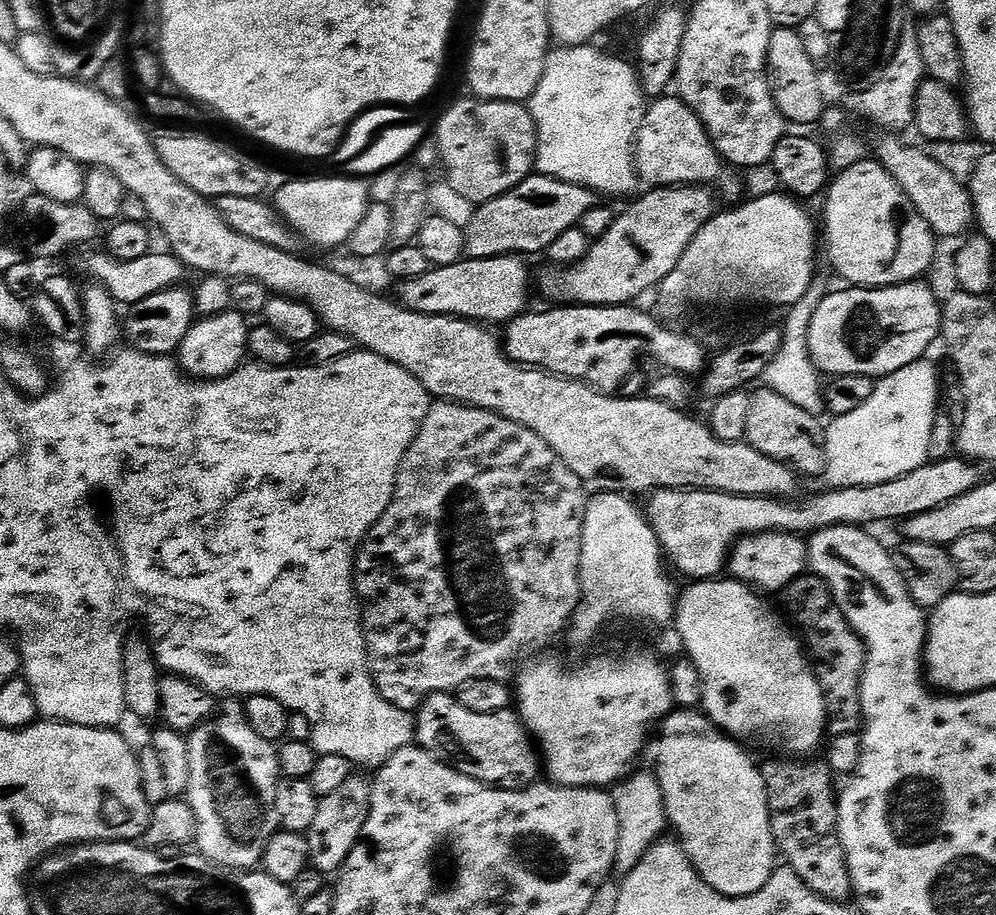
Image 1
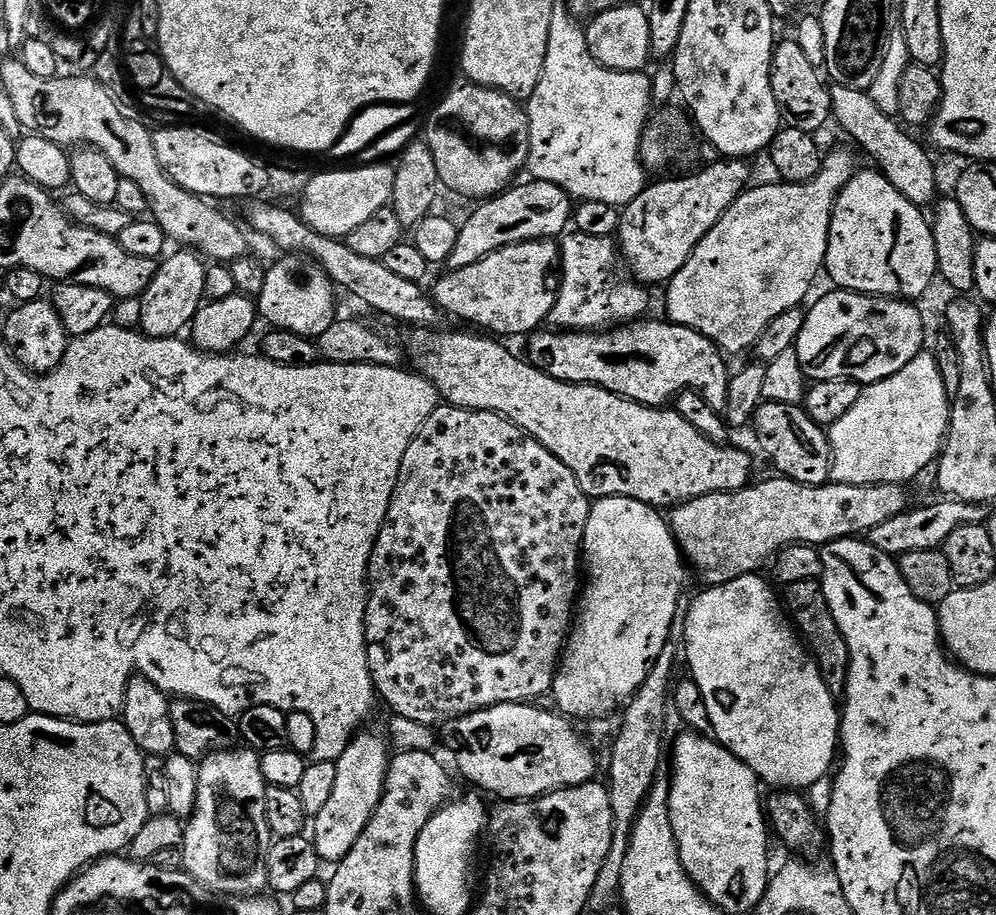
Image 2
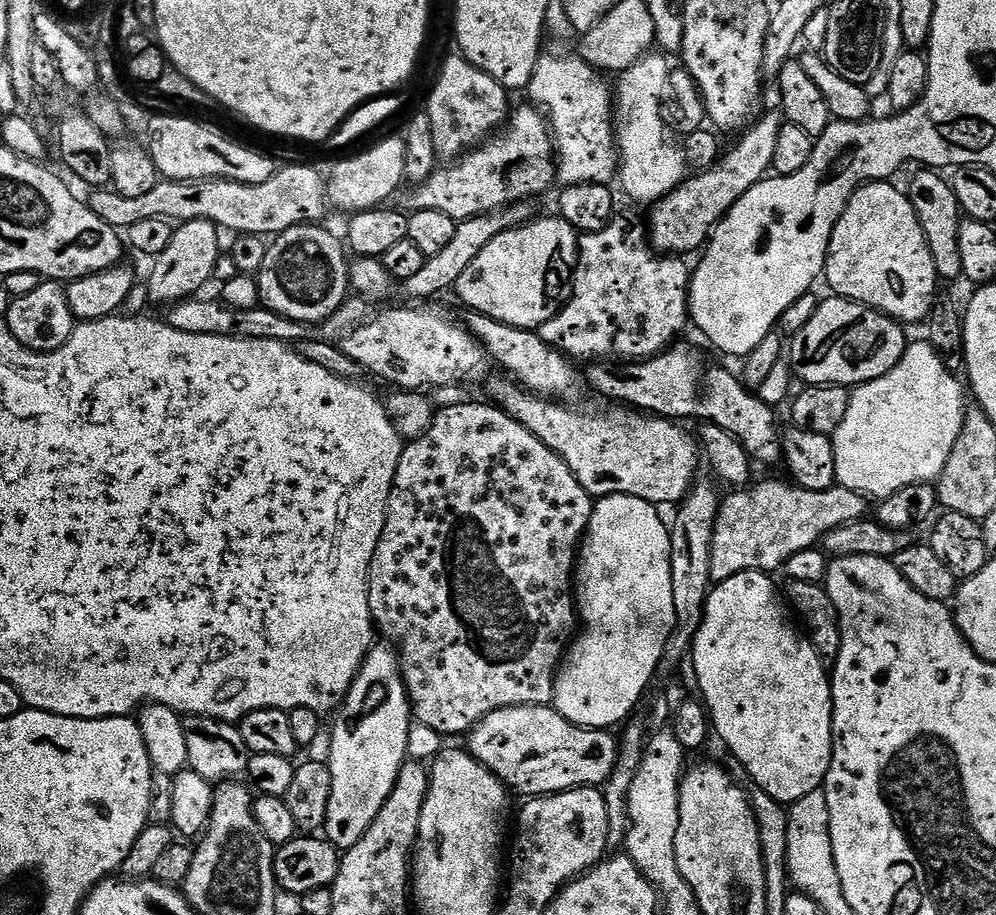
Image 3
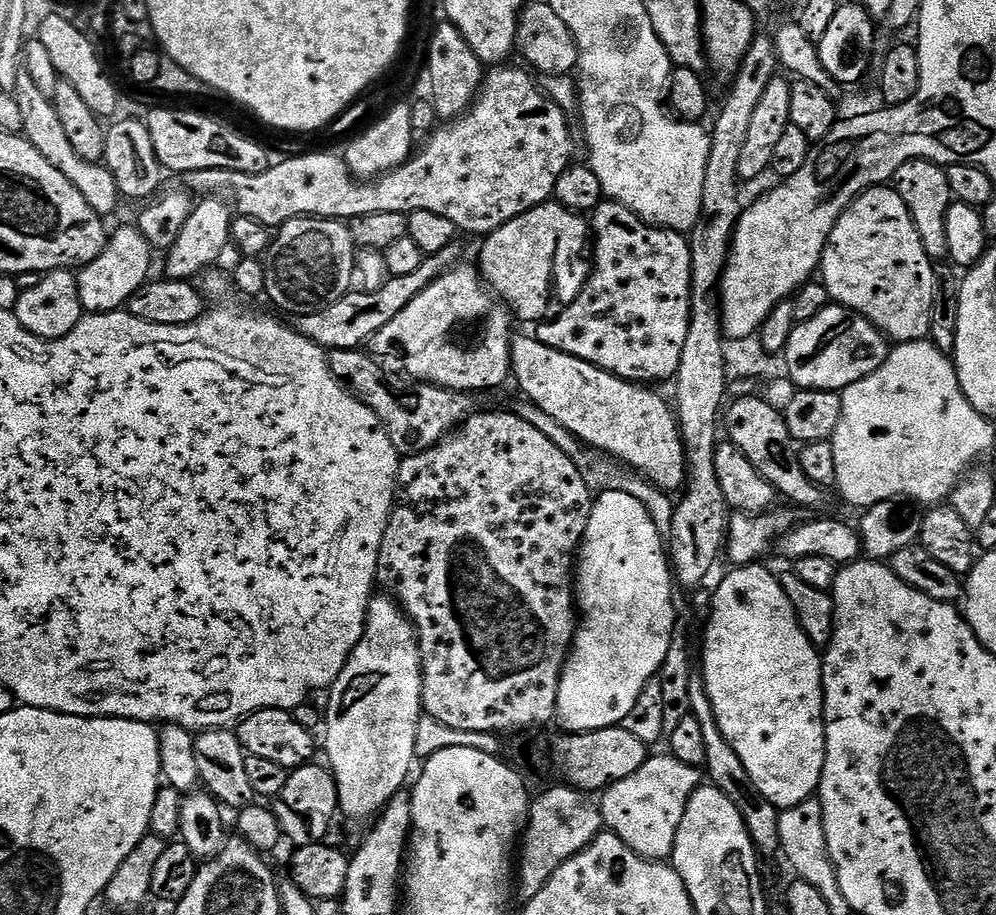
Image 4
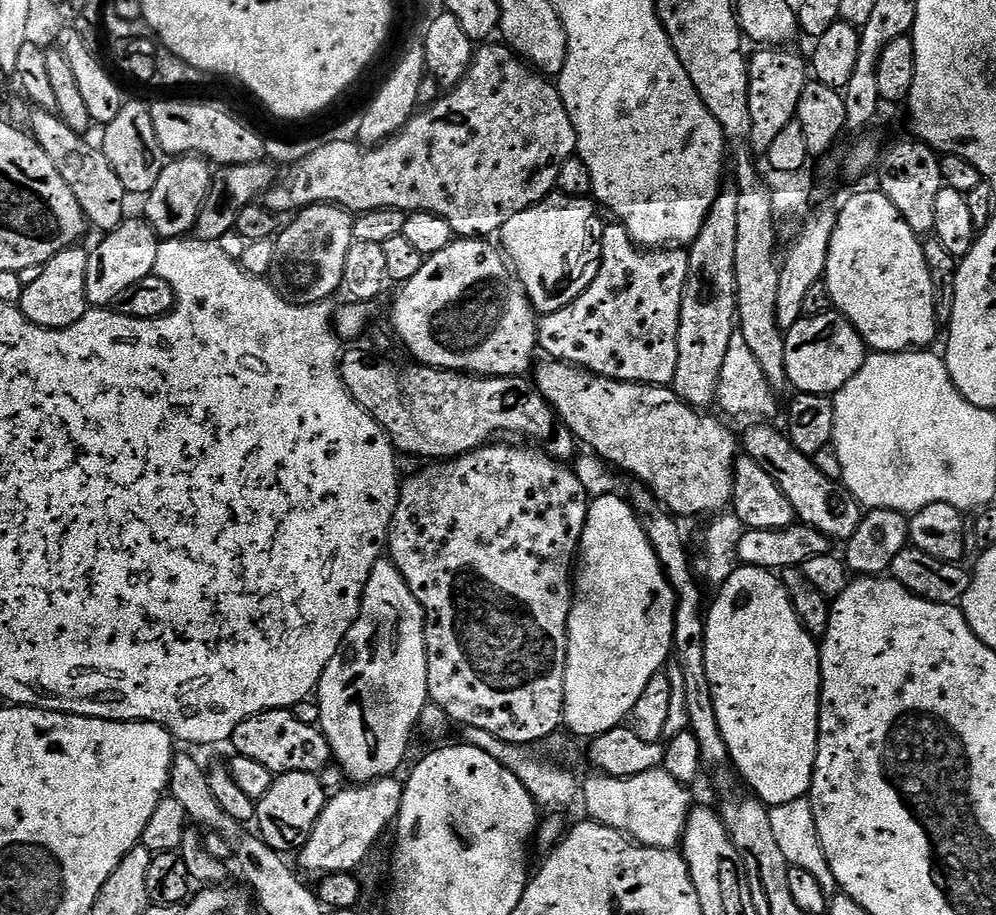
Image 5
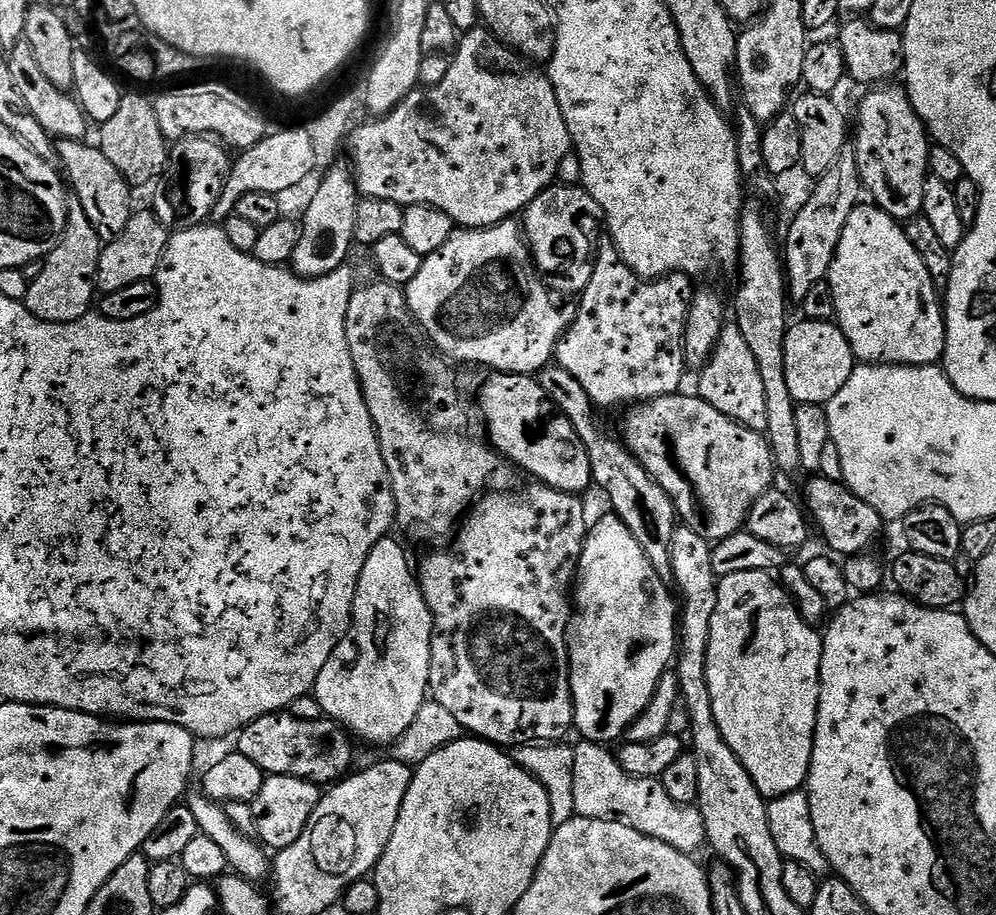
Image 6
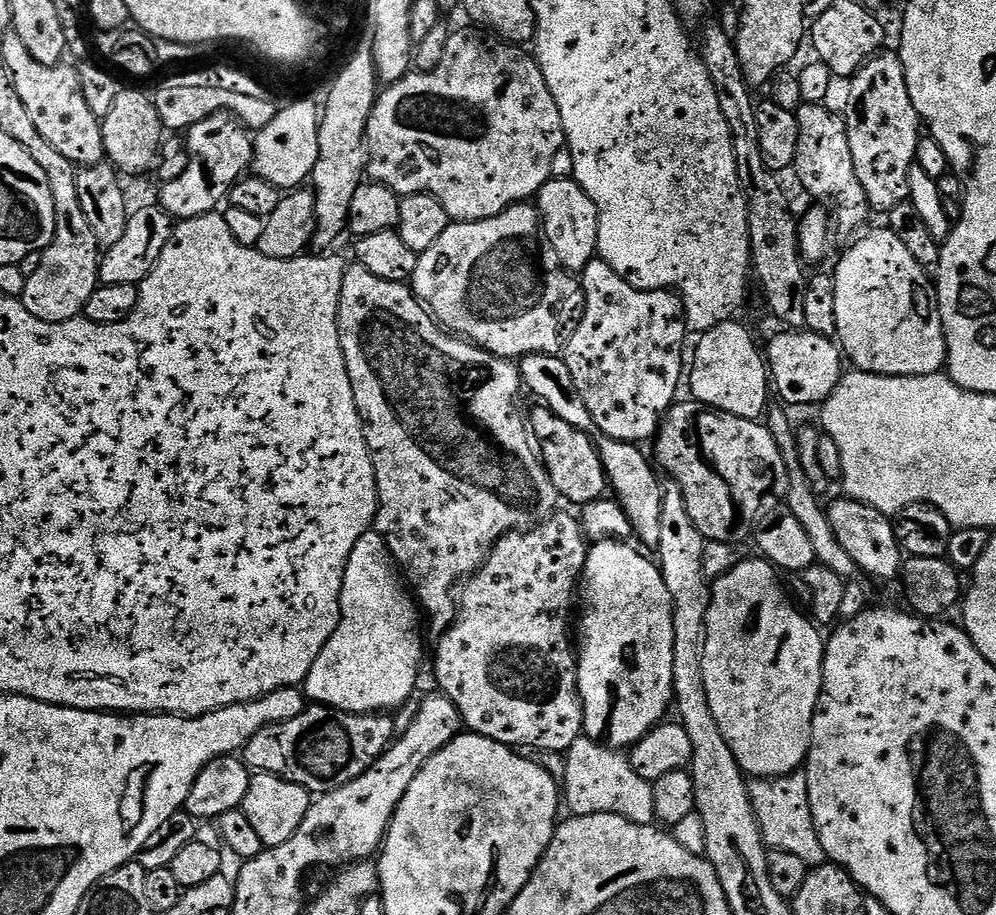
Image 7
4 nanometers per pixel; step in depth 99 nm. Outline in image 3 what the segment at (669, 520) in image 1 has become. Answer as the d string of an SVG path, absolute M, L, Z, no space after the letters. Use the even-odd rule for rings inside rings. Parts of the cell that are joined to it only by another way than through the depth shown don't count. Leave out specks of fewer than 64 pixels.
M764 480L761 484L753 483L747 490L729 491L729 496L723 497L712 531L713 581L734 578L734 574L743 572L776 574L794 554L817 547L830 530L865 519L869 501L854 490L833 486L819 492L787 483Z

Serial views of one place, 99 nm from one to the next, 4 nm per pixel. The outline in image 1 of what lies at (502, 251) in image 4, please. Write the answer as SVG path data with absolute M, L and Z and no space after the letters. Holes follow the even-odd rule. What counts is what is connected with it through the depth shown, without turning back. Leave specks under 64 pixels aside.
M519 255L495 256L494 258L482 258L481 260L465 258L450 266L442 266L441 268L429 267L426 274L422 274L418 278L410 278L399 285L399 303L418 314L475 320L488 326L493 326L492 324L507 325L509 320L515 320L516 317L524 315L529 307L528 268L520 260L523 259Z

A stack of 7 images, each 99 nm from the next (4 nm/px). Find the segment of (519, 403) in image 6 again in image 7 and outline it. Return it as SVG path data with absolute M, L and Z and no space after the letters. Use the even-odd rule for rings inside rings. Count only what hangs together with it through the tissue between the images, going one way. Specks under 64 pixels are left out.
M537 406L530 412L530 432L538 441L550 482L554 482L557 493L563 499L565 496L570 503L583 506L601 499L609 491L608 475L604 472L600 451L596 449L596 440L589 433L570 426L570 422L562 422L562 418L543 406Z

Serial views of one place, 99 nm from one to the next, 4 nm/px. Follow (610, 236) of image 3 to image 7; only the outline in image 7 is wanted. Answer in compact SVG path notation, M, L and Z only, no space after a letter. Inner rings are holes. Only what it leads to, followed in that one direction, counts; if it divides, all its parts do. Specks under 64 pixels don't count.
M602 259L592 260L587 264L582 273L582 296L584 292L584 317L580 320L580 325L572 332L572 337L567 337L566 343L562 348L562 359L566 362L566 366L570 370L570 374L574 377L574 386L578 386L578 394L582 394L582 398L586 402L586 410L590 410L590 414L596 423L596 432L621 440L627 444L639 445L640 440L651 441L657 435L661 420L668 415L668 409L677 403L678 395L676 391L680 388L680 375L682 377L686 372L686 358L684 362L684 335L689 335L690 329L688 321L684 318L684 301L680 299L675 291L663 288L662 290L638 290L634 286L630 286L630 282L626 282L618 274L614 274L614 270L610 270L610 266Z

